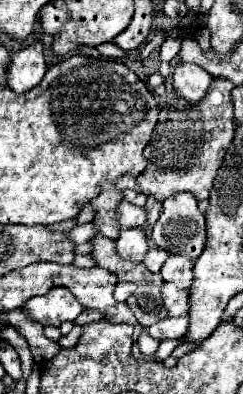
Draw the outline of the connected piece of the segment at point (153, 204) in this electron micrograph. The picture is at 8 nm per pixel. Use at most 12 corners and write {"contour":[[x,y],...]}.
{"contour":[[149,196],[145,204],[147,222],[143,228],[151,228],[161,214],[161,202]]}

